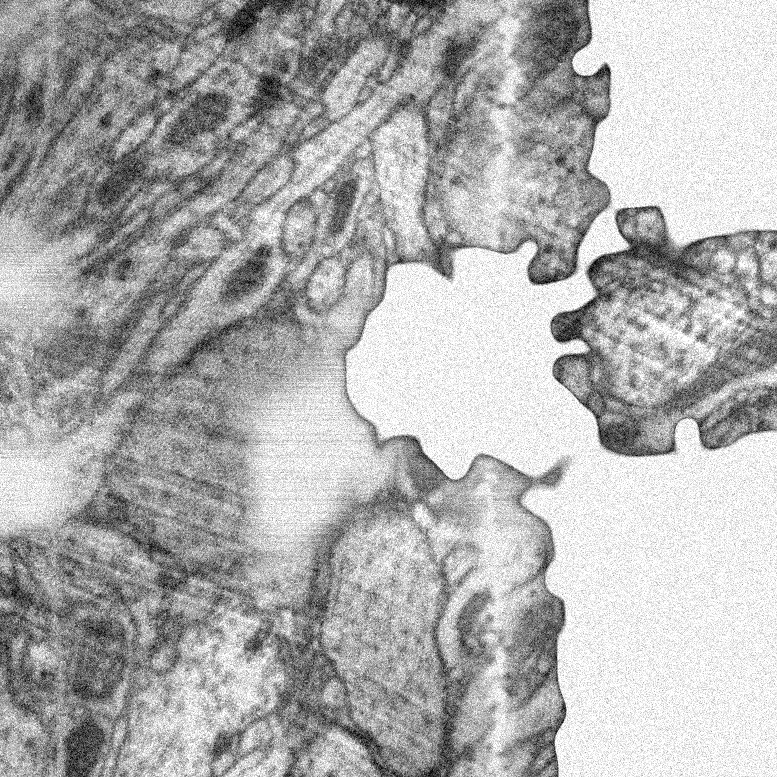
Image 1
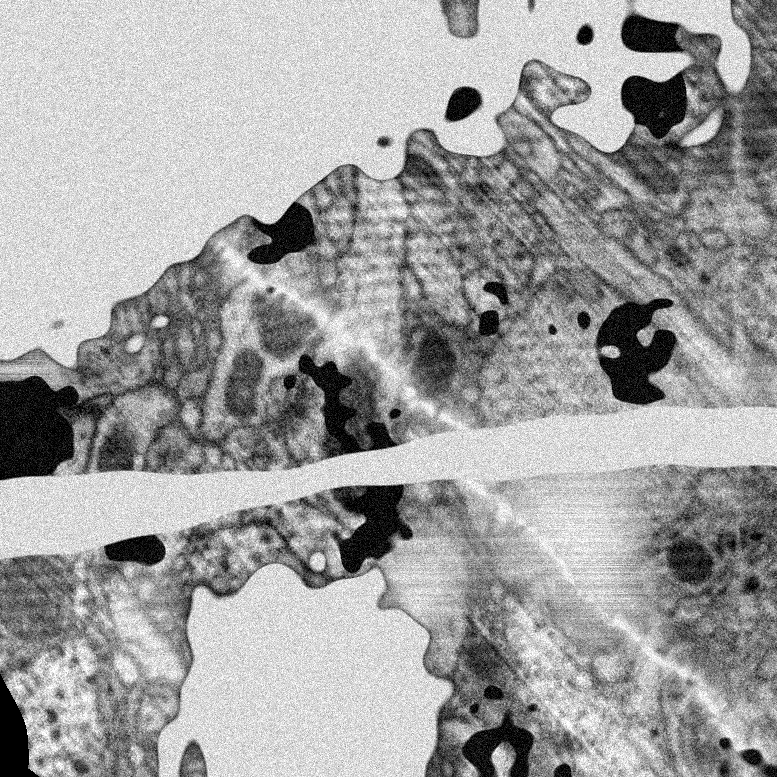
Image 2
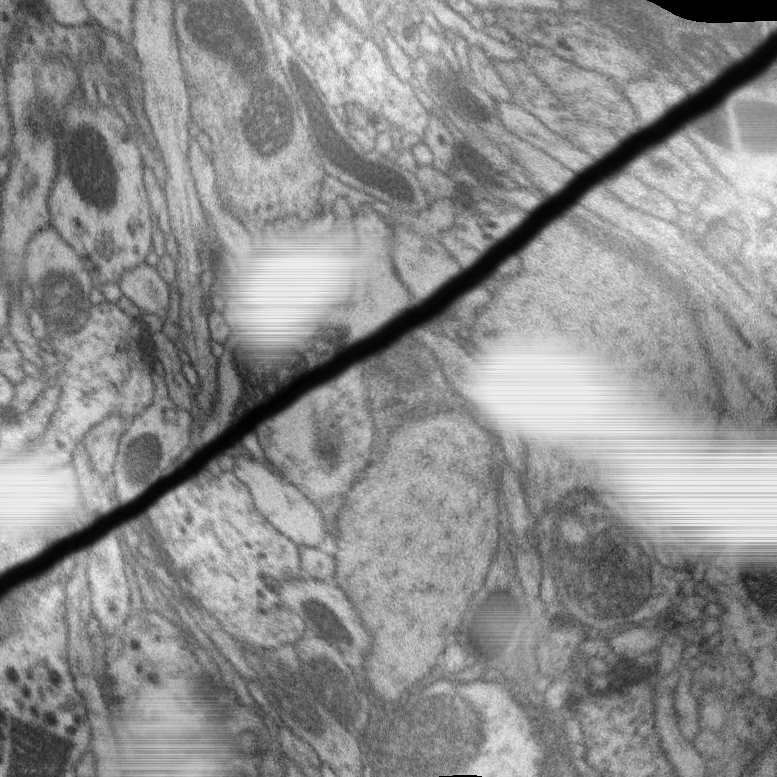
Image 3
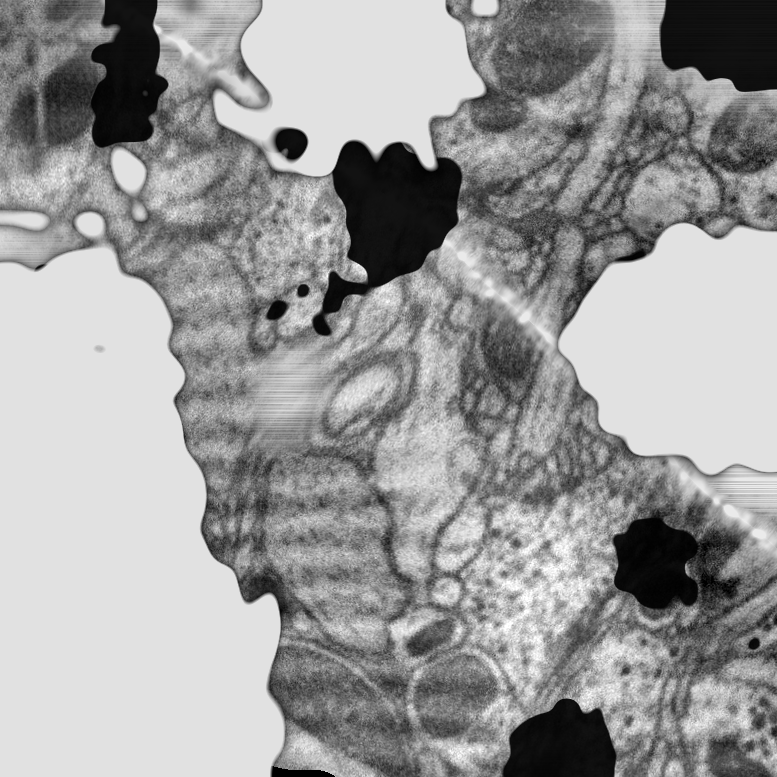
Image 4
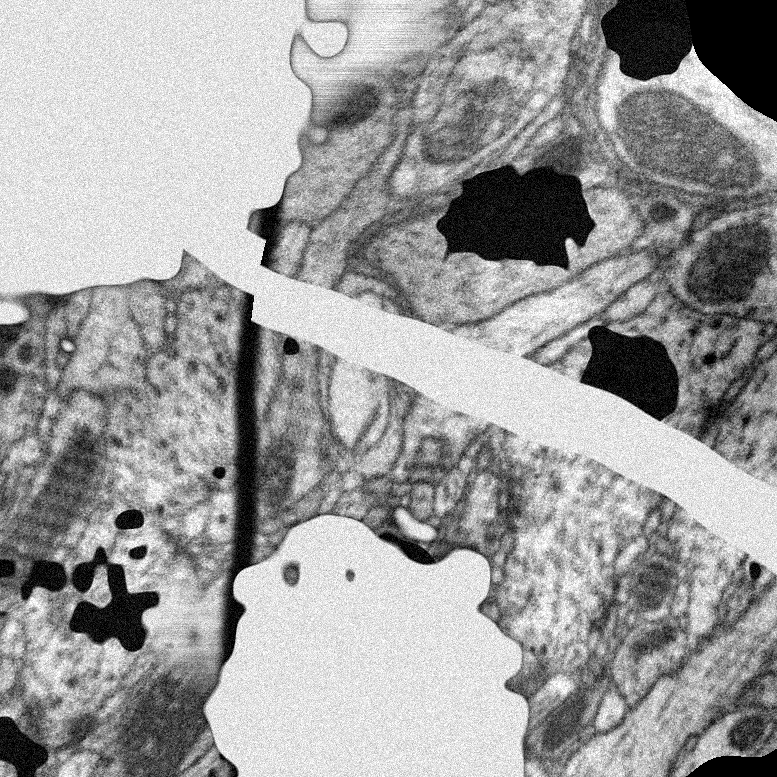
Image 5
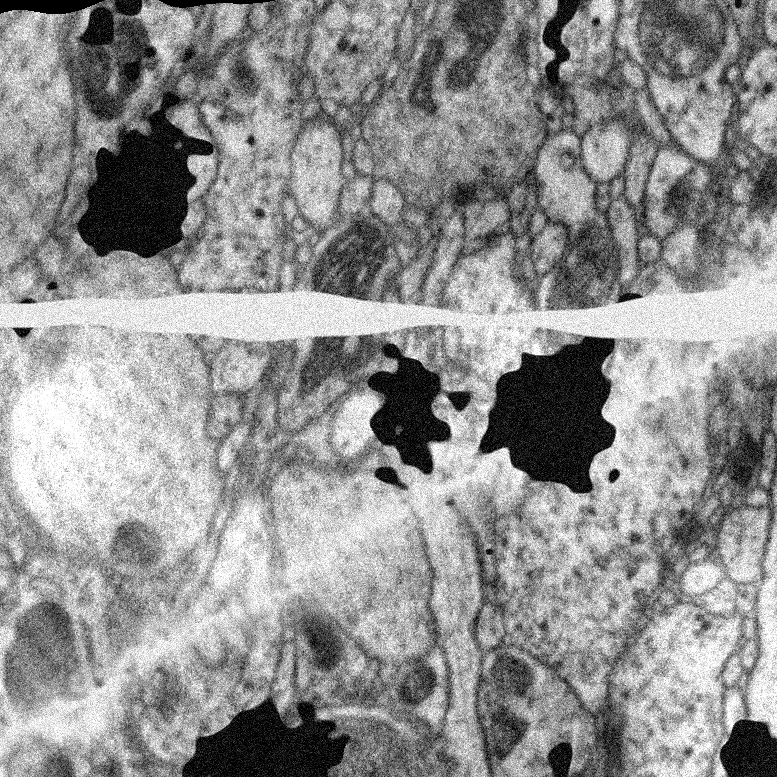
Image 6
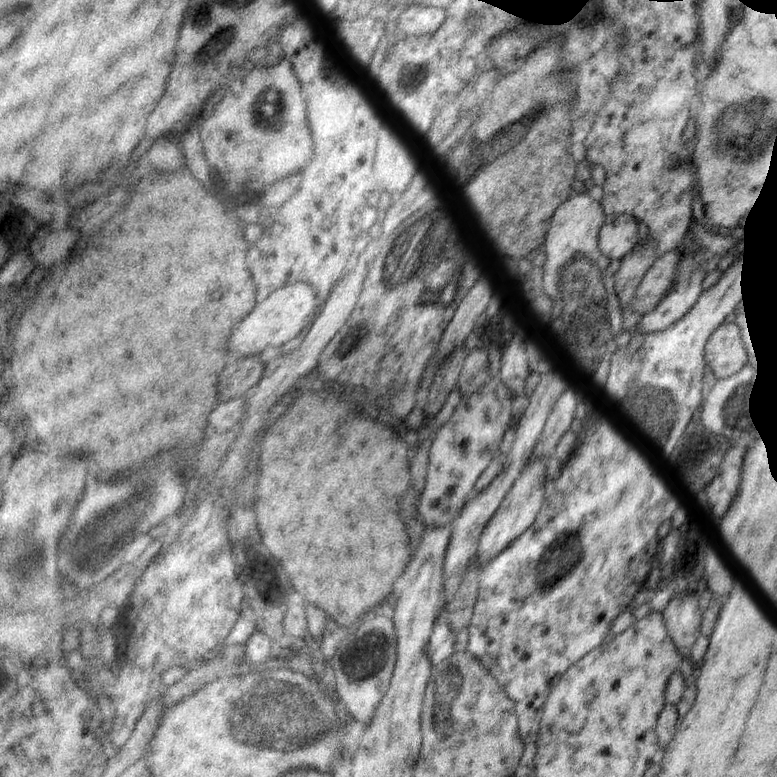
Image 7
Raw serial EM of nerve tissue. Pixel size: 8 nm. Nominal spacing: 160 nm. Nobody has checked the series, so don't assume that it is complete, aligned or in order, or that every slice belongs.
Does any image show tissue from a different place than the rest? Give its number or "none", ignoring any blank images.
none

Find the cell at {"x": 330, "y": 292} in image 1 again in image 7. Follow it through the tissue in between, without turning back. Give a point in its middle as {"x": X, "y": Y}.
{"x": 281, "y": 318}

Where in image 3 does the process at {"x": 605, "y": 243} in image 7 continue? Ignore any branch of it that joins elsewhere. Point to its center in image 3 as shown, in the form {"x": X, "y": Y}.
{"x": 97, "y": 197}

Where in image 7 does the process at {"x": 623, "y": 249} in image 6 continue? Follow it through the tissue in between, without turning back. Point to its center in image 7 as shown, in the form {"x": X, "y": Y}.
{"x": 637, "y": 263}

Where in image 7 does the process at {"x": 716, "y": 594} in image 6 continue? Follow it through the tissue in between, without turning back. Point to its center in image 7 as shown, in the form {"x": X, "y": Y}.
{"x": 683, "y": 615}

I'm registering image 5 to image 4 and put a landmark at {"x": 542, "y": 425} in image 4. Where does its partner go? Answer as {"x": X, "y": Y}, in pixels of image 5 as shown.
{"x": 465, "y": 532}

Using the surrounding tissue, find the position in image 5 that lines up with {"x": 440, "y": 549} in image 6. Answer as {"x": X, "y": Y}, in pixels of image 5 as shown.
{"x": 537, "y": 308}

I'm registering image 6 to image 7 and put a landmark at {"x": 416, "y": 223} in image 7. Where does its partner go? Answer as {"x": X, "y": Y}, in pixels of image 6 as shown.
{"x": 343, "y": 237}

